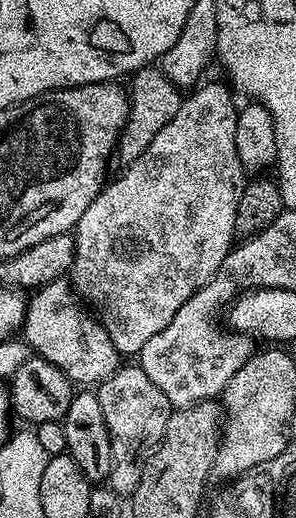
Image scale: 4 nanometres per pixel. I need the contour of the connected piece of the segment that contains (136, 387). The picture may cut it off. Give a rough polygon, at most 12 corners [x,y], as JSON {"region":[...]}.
{"region":[[138,365],[98,384],[113,465],[130,497],[171,402]]}

